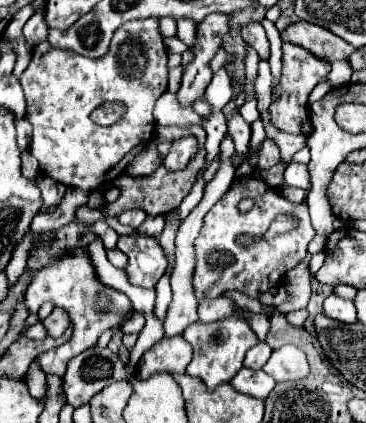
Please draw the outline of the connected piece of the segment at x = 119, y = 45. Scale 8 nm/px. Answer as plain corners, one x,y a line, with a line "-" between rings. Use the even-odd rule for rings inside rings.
158,18
142,20
140,28
118,28
104,60
38,44
20,84
26,94
26,112
34,126
30,154
40,162
42,174
84,190
118,178
152,140
152,108
168,88
168,52
158,30
-
104,102
124,104
124,120
110,128
94,124
90,114

